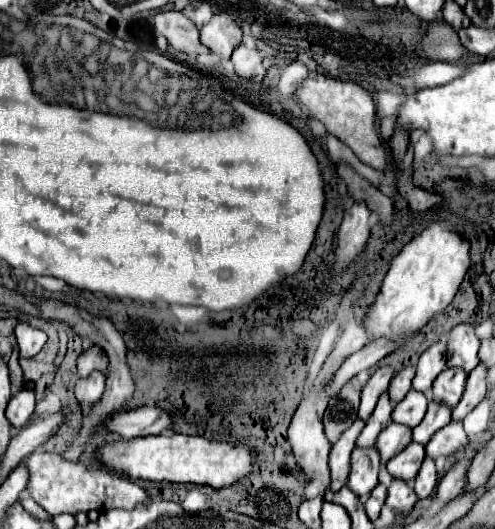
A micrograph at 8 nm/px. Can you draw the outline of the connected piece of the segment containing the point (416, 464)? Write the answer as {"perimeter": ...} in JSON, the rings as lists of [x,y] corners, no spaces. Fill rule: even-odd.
{"perimeter":[[[411,442],[403,452],[399,452],[395,458],[387,462],[387,472],[393,478],[411,482],[417,476],[423,458],[425,458],[425,448],[417,442]]]}

